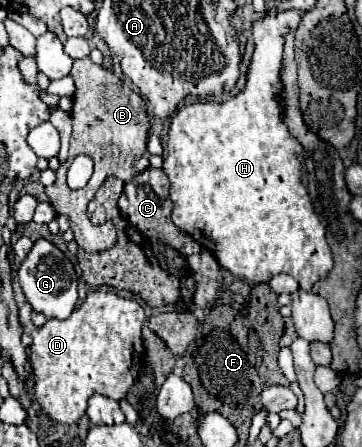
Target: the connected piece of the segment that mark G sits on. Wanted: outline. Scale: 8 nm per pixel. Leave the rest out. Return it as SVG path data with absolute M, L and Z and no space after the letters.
M39 237L25 261L19 267L17 281L37 313L43 313L47 319L67 319L77 303L77 275L71 261L65 257L61 249L57 249L51 241Z

